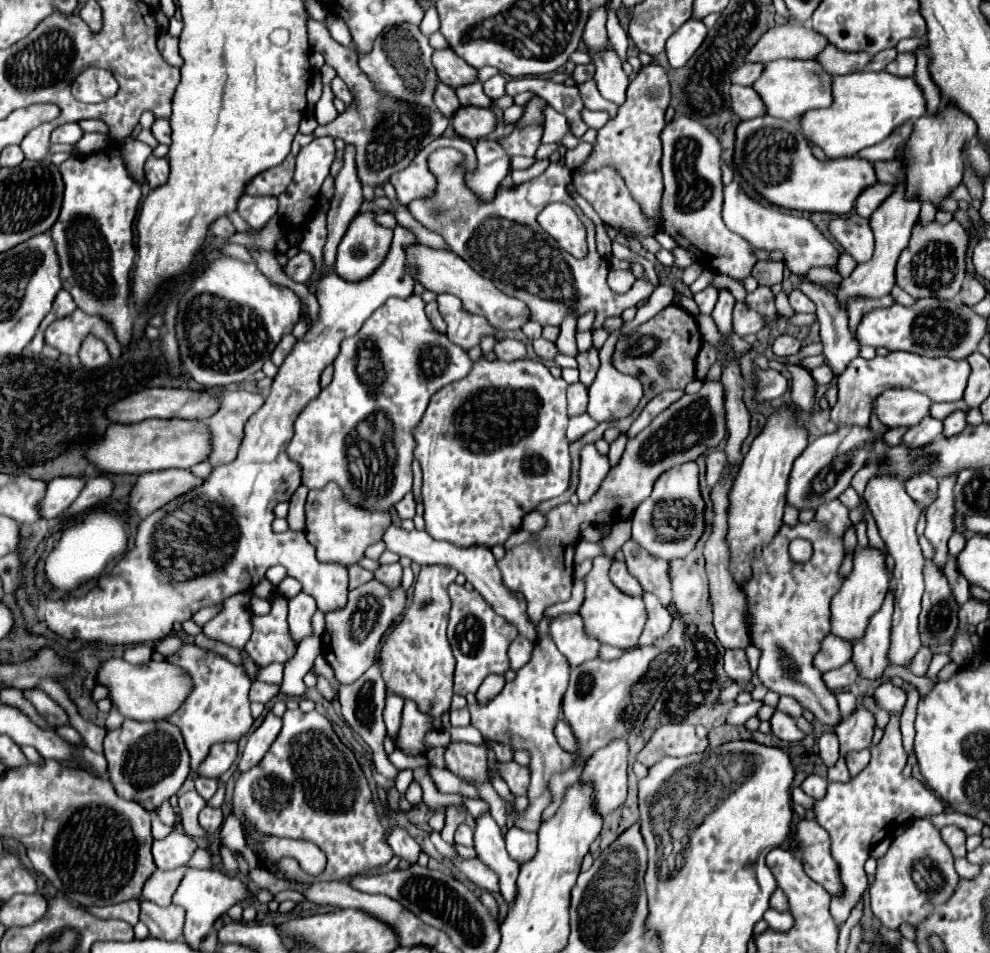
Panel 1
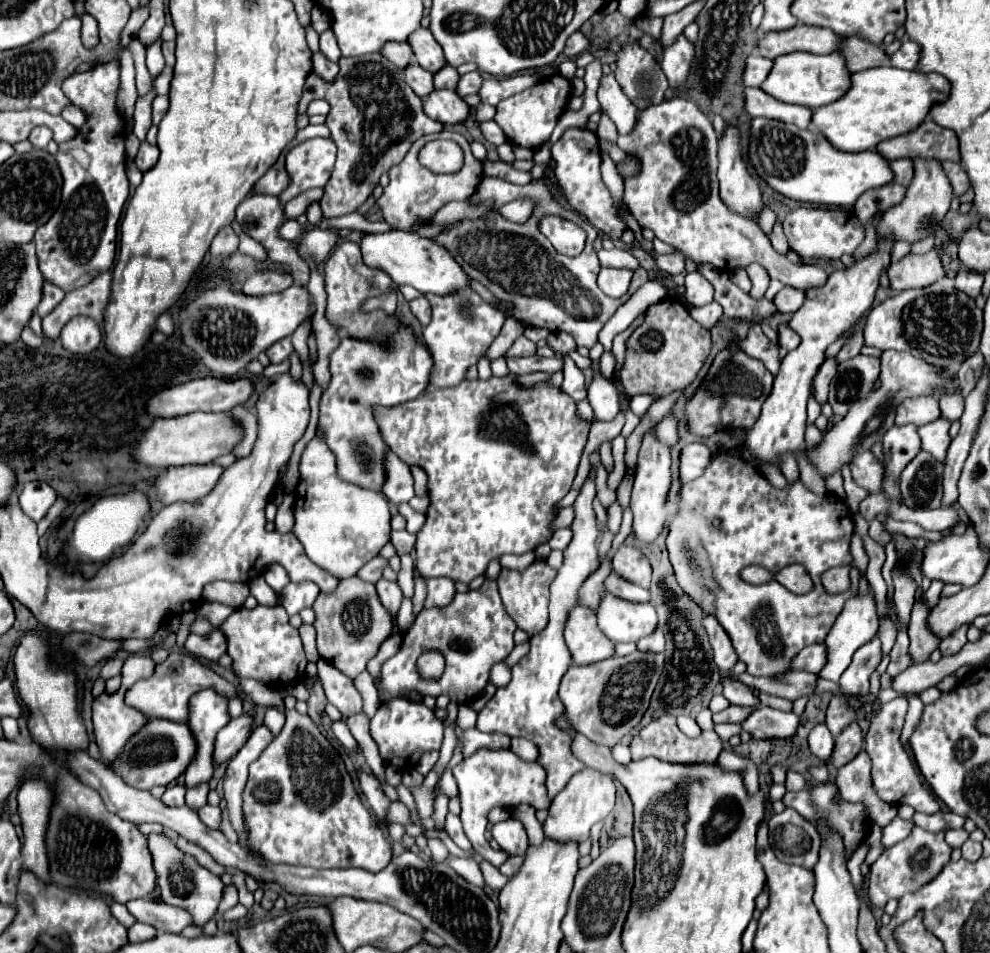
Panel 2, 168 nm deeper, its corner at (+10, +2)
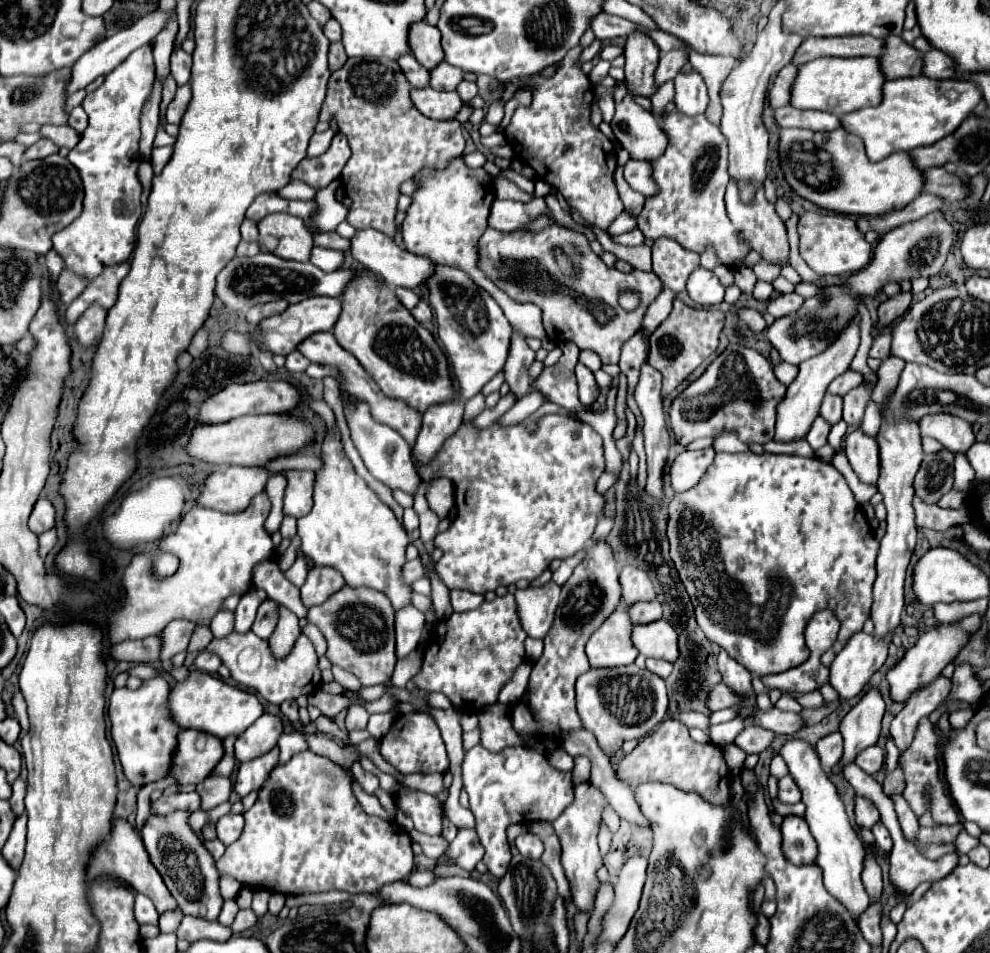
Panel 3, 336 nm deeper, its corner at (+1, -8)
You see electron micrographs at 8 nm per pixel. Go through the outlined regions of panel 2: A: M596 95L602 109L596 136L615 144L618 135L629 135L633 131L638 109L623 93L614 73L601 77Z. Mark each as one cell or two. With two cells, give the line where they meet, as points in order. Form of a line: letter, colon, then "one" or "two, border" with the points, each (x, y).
A: two, border (602, 110), (613, 122), (615, 131), (618, 134)

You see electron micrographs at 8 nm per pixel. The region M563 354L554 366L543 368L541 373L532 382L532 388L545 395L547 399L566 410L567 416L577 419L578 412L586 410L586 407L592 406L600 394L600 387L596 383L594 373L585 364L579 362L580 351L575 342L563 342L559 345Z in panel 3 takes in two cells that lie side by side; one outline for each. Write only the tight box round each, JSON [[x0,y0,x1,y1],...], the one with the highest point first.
[[532,342,586,419],[575,361,601,407]]

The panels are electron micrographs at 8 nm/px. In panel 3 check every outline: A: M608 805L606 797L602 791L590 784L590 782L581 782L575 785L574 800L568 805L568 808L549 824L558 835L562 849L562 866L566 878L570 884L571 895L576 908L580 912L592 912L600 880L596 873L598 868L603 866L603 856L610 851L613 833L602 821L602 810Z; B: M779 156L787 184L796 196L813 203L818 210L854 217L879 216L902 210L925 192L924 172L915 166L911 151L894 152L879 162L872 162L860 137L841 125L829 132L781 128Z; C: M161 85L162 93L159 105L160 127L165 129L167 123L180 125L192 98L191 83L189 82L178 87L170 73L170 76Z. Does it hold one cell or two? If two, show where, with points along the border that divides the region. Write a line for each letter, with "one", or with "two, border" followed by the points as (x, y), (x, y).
A: two, border (601, 820), (596, 841), (597, 849), (602, 856)
B: one
C: two, border (178, 87), (166, 107), (165, 117), (168, 122)

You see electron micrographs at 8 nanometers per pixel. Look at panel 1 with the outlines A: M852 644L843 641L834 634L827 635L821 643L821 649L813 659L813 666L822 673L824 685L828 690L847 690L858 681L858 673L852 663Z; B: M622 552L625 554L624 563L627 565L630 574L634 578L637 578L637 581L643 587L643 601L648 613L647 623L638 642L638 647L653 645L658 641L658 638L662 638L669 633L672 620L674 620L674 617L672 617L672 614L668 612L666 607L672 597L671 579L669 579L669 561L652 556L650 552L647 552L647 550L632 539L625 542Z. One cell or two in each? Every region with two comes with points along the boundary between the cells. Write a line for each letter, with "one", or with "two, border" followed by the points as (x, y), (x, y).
A: two, border (849, 662), (847, 661), (839, 667), (822, 673)
B: two, border (644, 592), (652, 593), (665, 607)

